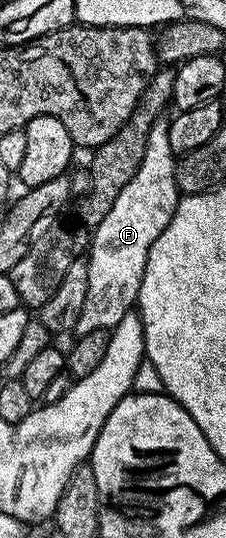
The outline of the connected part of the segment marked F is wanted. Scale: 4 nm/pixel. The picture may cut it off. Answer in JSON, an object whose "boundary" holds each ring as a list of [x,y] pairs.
{"boundary":[[[164,120],[157,121],[149,132],[147,151],[143,151],[143,163],[139,163],[139,171],[131,175],[131,183],[119,191],[115,207],[111,207],[107,216],[92,230],[87,250],[87,300],[77,320],[77,337],[100,329],[111,331],[121,322],[123,315],[136,306],[151,247],[155,239],[163,235],[167,223],[171,223],[177,210],[178,160],[178,154],[171,151],[168,124]]]}

